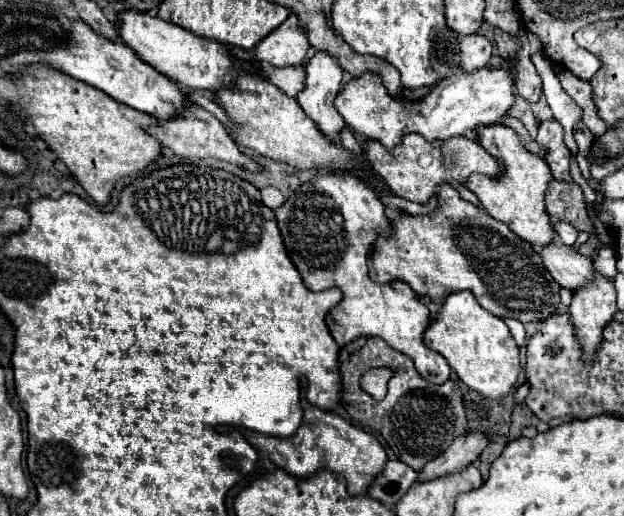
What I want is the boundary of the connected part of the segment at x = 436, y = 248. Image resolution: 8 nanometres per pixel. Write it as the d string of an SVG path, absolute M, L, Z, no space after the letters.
M442 184L436 188L438 208L430 214L402 214L398 220L392 220L390 236L378 236L374 250L368 260L368 272L375 282L392 282L400 280L406 282L418 296L430 296L432 300L444 298L452 292L470 290L476 300L498 318L516 318L520 322L542 322L554 314L554 310L562 310L558 286L546 268L542 268L538 254L534 248L520 240L514 232L508 230L506 224L490 218L486 210L472 206L470 202L462 200L458 190L450 184Z

